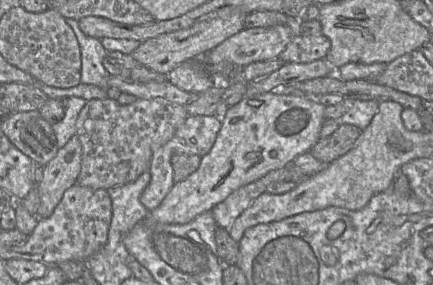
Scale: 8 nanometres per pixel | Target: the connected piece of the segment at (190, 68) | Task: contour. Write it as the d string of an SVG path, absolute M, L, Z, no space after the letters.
M201 59L179 64L167 74L167 79L176 87L198 95L215 85L215 80L208 74Z

